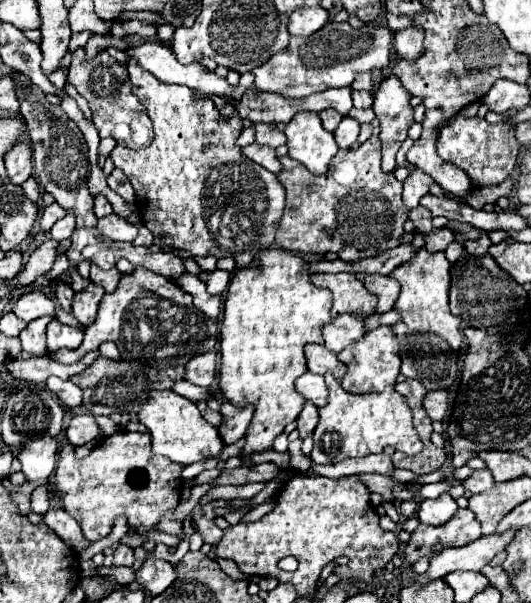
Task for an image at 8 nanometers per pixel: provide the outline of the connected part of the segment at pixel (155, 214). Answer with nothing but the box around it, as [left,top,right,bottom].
[110,58,284,262]

